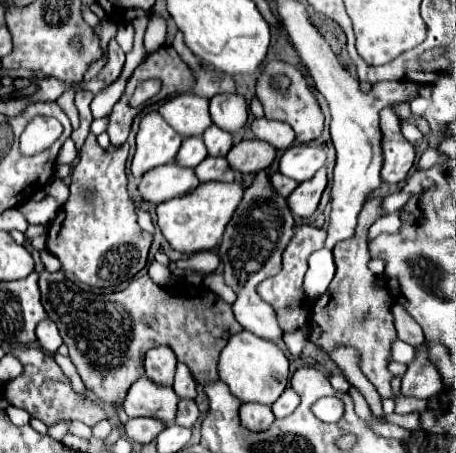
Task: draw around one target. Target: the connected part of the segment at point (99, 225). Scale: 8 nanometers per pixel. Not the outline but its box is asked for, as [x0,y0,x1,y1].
[47,134,153,289]

